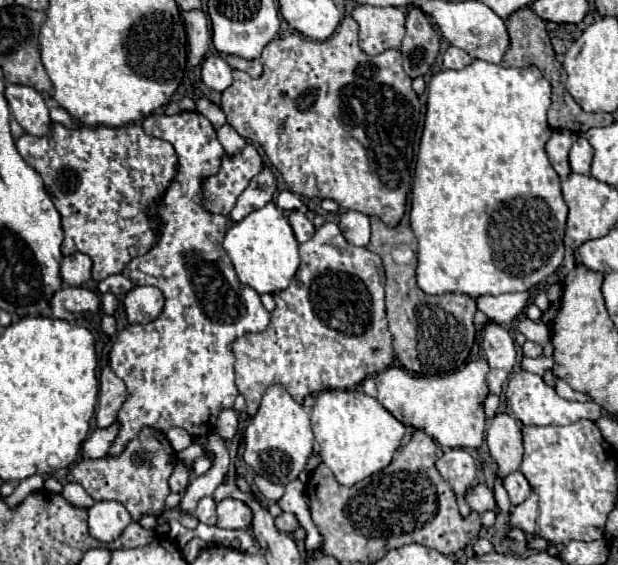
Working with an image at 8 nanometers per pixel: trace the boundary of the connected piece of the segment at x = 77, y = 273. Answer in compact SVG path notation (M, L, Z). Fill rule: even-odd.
M75 252L71 256L63 256L61 260L61 278L69 286L81 286L91 278L93 260L83 252Z

